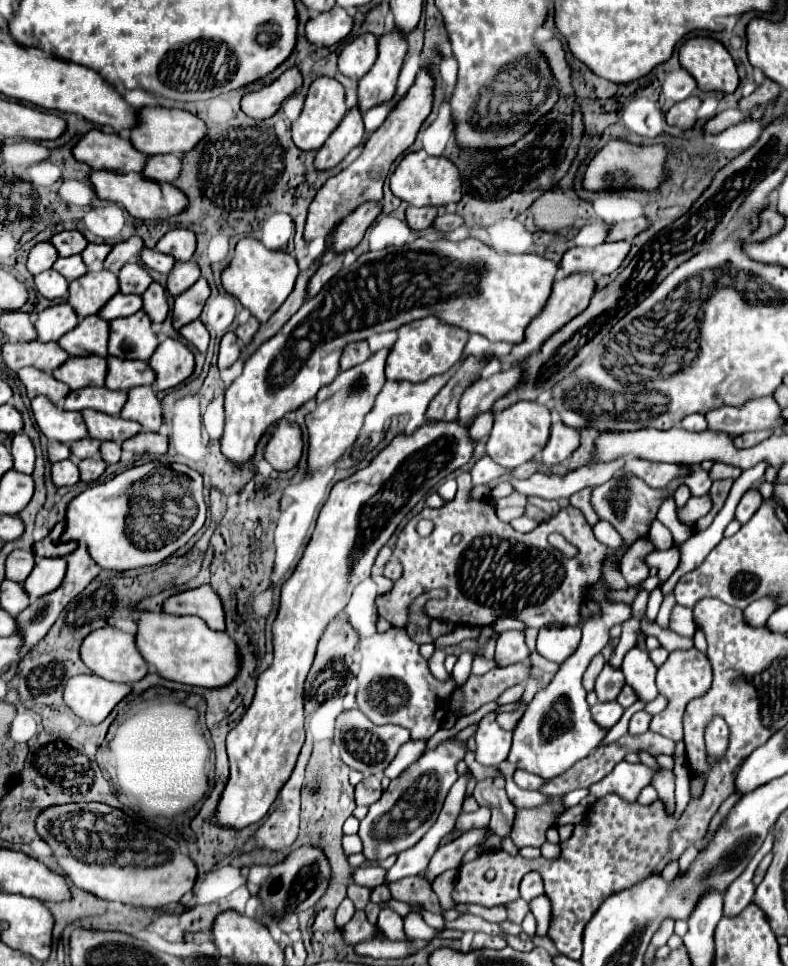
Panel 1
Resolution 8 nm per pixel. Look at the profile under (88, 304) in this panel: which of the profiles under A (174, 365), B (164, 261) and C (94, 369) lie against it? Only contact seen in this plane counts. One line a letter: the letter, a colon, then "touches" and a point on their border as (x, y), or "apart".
A: apart
B: apart
C: apart

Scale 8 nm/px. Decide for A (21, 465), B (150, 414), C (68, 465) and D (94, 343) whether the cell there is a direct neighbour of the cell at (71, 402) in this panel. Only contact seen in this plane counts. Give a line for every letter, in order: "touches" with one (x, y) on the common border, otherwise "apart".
A: apart
B: touches (123, 403)
C: apart
D: apart

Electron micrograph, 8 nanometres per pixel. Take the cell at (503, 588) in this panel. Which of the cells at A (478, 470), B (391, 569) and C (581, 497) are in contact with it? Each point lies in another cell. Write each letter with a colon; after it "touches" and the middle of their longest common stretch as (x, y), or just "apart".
A: touches (470, 478)
B: touches (401, 566)
C: touches (582, 514)

